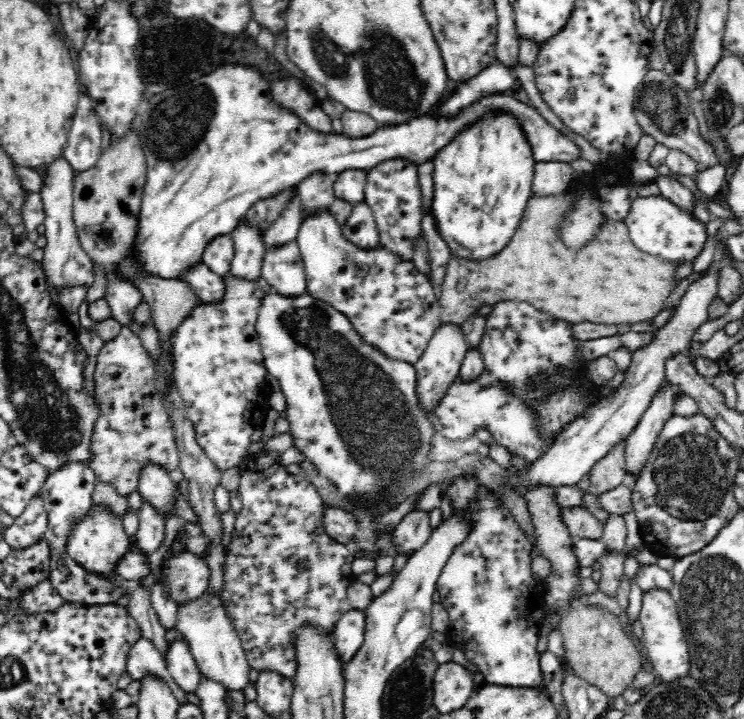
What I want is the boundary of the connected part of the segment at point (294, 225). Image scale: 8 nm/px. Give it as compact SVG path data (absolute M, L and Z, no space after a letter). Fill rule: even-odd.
M300 196L291 201L289 208L263 234L265 252L274 252L288 242L294 242L301 226Z

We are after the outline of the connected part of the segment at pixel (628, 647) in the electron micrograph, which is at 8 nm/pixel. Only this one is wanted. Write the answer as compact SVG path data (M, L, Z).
M606 609L571 610L558 624L563 636L567 664L576 677L598 688L610 700L630 687L641 671L641 655L632 639L624 635L618 619Z

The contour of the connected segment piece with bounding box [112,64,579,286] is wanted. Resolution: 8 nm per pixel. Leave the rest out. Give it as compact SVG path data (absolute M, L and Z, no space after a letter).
M234 64L234 66L219 67L211 74L202 75L199 80L195 80L187 85L182 85L181 87L166 89L162 93L152 96L152 98L150 98L150 94L148 94L148 110L150 110L150 112L148 112L148 120L144 120L144 126L142 126L142 130L140 130L140 134L138 134L140 146L147 162L145 183L143 186L144 194L142 194L142 204L139 210L139 217L137 218L136 234L134 235L131 251L123 259L120 259L116 265L112 266L117 278L129 282L132 286L136 286L138 280L140 280L140 278L146 278L146 276L155 276L156 278L163 278L164 280L178 279L184 276L186 272L190 272L190 268L194 268L196 264L203 262L204 250L206 250L206 246L212 242L212 239L216 238L216 236L222 236L222 234L230 235L235 230L236 226L238 226L238 222L241 222L243 214L250 209L250 206L252 206L256 200L260 200L260 198L272 198L274 194L284 192L287 186L297 185L299 182L302 182L304 178L312 174L323 172L324 174L335 176L340 172L344 172L344 170L365 170L368 172L372 170L372 168L376 168L378 164L388 162L388 160L403 160L404 162L409 162L409 164L415 164L415 166L419 167L420 164L433 160L436 153L440 152L446 144L450 143L454 138L457 138L458 134L461 134L468 126L477 124L480 120L483 120L485 118L484 116L490 114L490 112L503 112L504 114L513 116L514 119L518 121L520 131L524 133L524 137L526 137L526 141L528 141L527 143L530 145L535 162L548 162L549 160L569 162L575 158L579 158L578 147L574 145L574 142L570 142L570 140L566 139L554 126L550 126L534 107L528 106L528 104L522 102L518 95L513 93L498 93L486 96L486 98L480 98L478 102L472 102L470 106L460 109L458 114L451 116L452 118L449 118L448 115L445 116L446 118L435 118L434 114L424 115L404 125L380 127L376 132L372 132L370 136L364 138L349 138L336 133L316 133L316 131L302 124L291 112L278 109L278 107L270 101L268 84L270 84L270 81L266 81L266 79L262 78L262 75L256 70L250 67L240 66L240 64L238 64L238 66Z

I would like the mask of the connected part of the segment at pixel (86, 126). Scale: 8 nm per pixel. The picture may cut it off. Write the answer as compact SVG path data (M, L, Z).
M82 92L64 148L63 158L78 172L90 170L102 155L102 128L91 102L88 94Z

